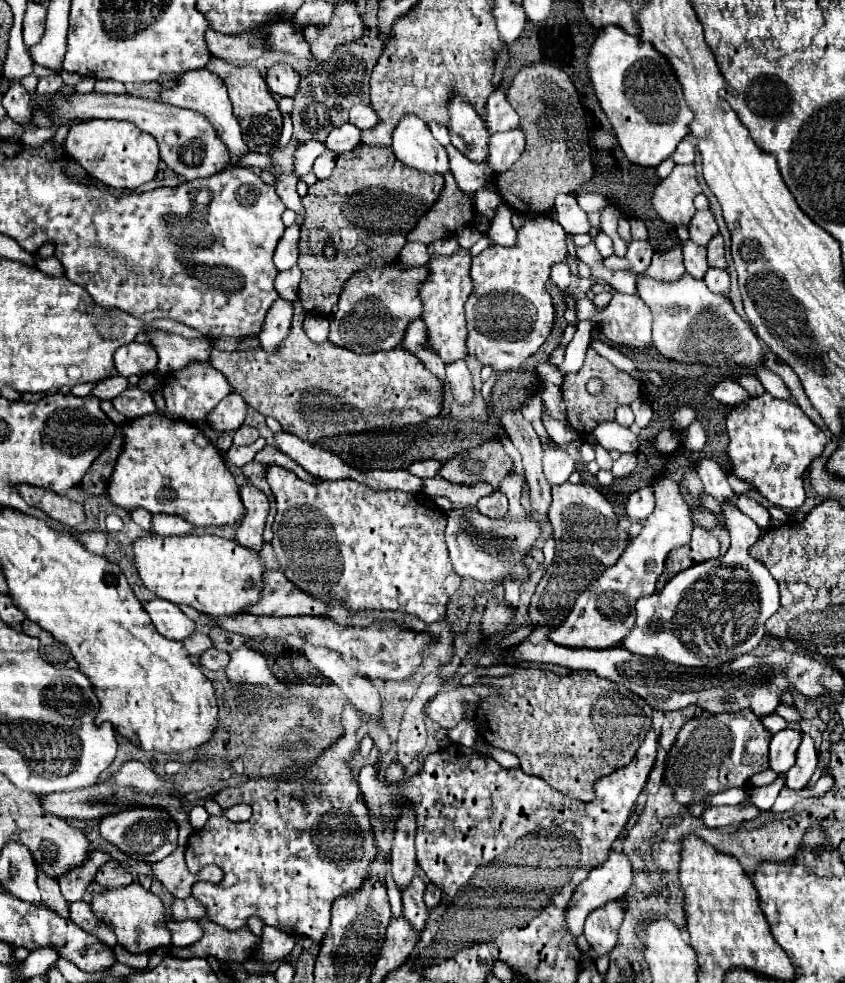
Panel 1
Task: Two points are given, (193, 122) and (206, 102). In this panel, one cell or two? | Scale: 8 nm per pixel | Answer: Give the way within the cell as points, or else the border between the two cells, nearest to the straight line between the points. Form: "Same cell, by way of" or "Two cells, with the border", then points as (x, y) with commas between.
Two cells, with the border (159, 100), (172, 106), (195, 110), (202, 116), (205, 116), (214, 127), (220, 140), (227, 146), (227, 151), (230, 152), (231, 159), (226, 166)

